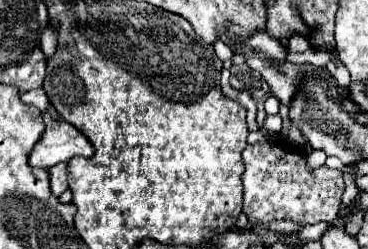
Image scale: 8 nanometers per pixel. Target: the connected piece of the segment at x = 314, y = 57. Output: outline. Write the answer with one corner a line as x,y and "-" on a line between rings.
309,49
303,53
289,52
287,61
295,64
310,63
316,67
325,67
328,62
336,61
337,55
333,52

